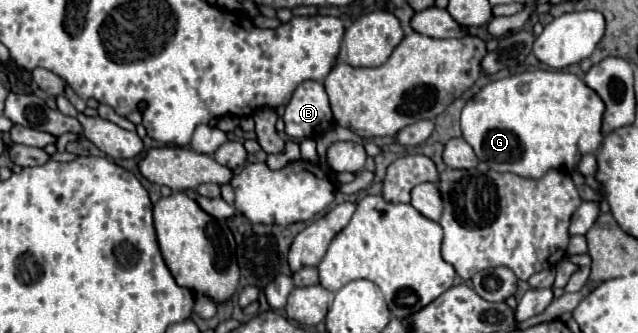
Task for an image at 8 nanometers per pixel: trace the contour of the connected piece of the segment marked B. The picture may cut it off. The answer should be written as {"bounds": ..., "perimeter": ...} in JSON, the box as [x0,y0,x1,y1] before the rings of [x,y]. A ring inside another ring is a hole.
{"bounds":[282,82,332,138],"perimeter":[[[302,82],[292,94],[282,116],[284,132],[290,138],[316,138],[332,126],[332,110],[322,82]]]}

